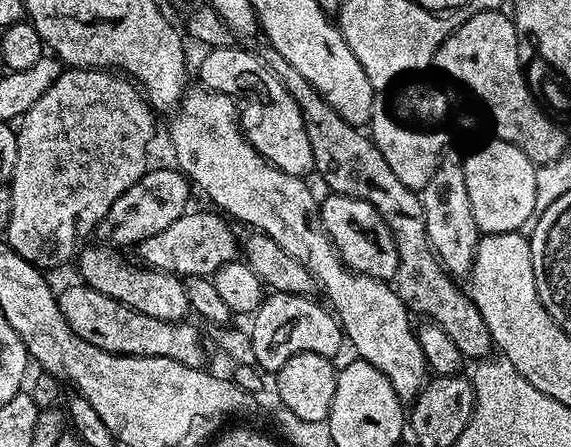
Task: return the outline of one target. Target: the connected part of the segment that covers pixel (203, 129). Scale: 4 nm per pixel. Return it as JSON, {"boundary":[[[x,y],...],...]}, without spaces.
{"boundary":[[[196,86],[193,92],[192,89],[185,91],[178,105],[178,111],[172,118],[172,152],[176,155],[175,163],[179,171],[183,172],[195,187],[197,184],[217,204],[215,207],[221,213],[227,214],[233,221],[241,220],[244,224],[253,224],[256,227],[253,229],[257,233],[269,236],[271,240],[278,242],[278,246],[282,246],[282,250],[286,250],[286,254],[298,258],[298,262],[302,262],[302,266],[306,266],[306,270],[310,270],[310,274],[316,279],[319,291],[321,293],[324,291],[328,295],[327,303],[339,320],[347,343],[356,347],[355,355],[370,366],[382,370],[382,374],[386,374],[390,386],[394,386],[402,402],[415,401],[426,383],[426,365],[422,346],[419,345],[419,338],[414,331],[410,309],[406,307],[403,298],[391,283],[375,280],[372,276],[363,276],[360,272],[354,272],[346,267],[336,252],[328,231],[324,228],[318,207],[318,196],[316,200],[315,194],[308,189],[309,181],[275,168],[245,138],[240,130],[238,104],[233,97],[203,86]]]}

